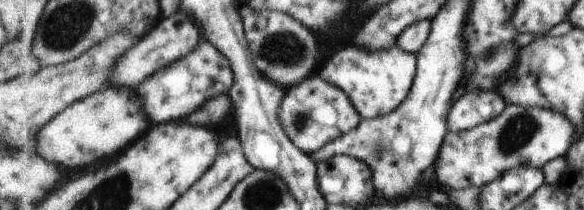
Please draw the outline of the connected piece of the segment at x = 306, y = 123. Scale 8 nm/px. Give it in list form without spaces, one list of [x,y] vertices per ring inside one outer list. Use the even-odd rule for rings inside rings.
[[[320,75],[309,76],[309,81],[288,88],[279,115],[285,133],[299,149],[309,155],[330,141],[351,132],[365,121],[349,96],[340,87],[325,81]]]

